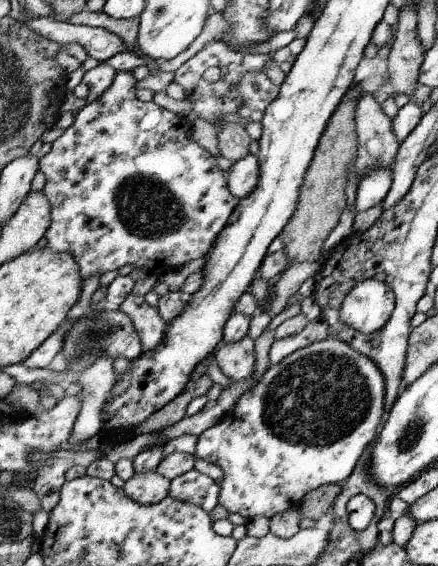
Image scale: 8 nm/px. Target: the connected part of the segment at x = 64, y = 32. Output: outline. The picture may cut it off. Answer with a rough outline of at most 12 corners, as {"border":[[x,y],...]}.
{"border":[[50,16],[24,26],[56,43],[78,43],[100,63],[127,53],[104,28],[70,25]]}

